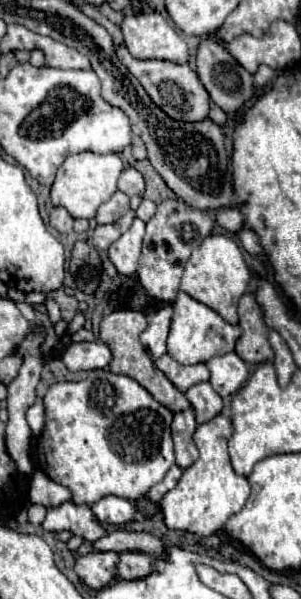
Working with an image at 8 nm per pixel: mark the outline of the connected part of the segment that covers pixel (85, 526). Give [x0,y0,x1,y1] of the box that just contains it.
[42,502,106,542]

